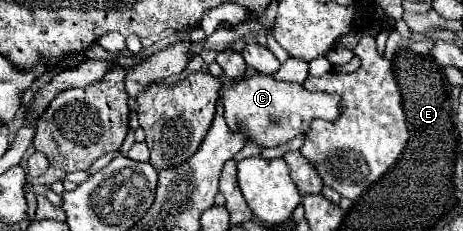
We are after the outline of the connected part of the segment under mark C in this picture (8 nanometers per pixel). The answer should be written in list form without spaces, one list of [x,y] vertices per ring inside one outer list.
[[[256,73],[252,77],[244,77],[238,83],[224,85],[220,91],[226,123],[230,129],[244,129],[250,135],[250,141],[260,147],[278,147],[288,143],[300,133],[306,133],[314,119],[336,121],[342,115],[340,99],[336,93],[326,91],[308,91],[300,83],[276,81],[274,75]]]

